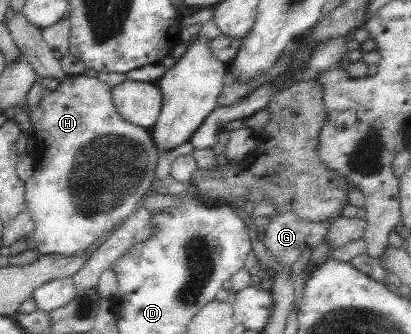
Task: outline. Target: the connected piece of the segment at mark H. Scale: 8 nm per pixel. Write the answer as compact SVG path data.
M83 74L69 75L63 83L58 84L55 91L47 92L41 99L41 103L31 109L30 118L34 129L33 137L36 142L35 153L33 154L35 172L31 179L24 182L26 188L25 201L34 222L30 242L36 246L34 249L41 254L74 254L85 250L96 239L104 239L110 231L115 229L118 223L121 223L125 218L129 218L136 211L139 200L153 186L156 179L155 173L160 150L157 148L157 144L154 143L153 136L151 136L148 128L133 125L121 117L112 100L112 87L99 81L96 77L87 77Z

